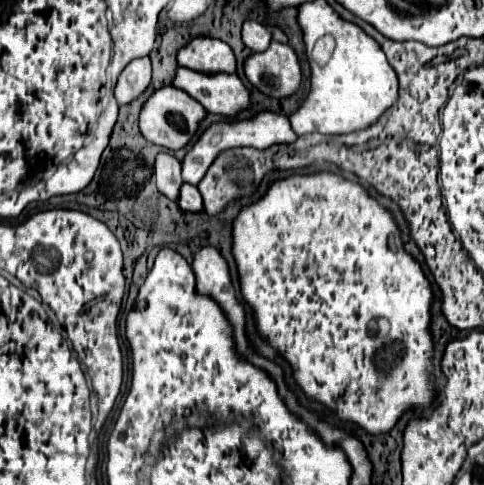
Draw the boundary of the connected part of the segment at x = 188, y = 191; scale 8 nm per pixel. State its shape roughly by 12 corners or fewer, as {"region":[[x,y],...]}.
{"region":[[182,184],[178,206],[188,212],[202,212],[198,188]]}

